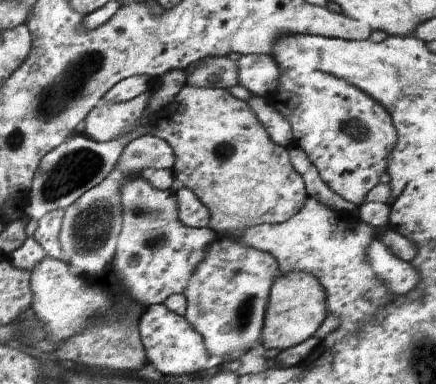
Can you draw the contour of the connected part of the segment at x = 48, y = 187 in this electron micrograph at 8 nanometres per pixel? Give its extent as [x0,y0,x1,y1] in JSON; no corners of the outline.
[24,127,150,220]

